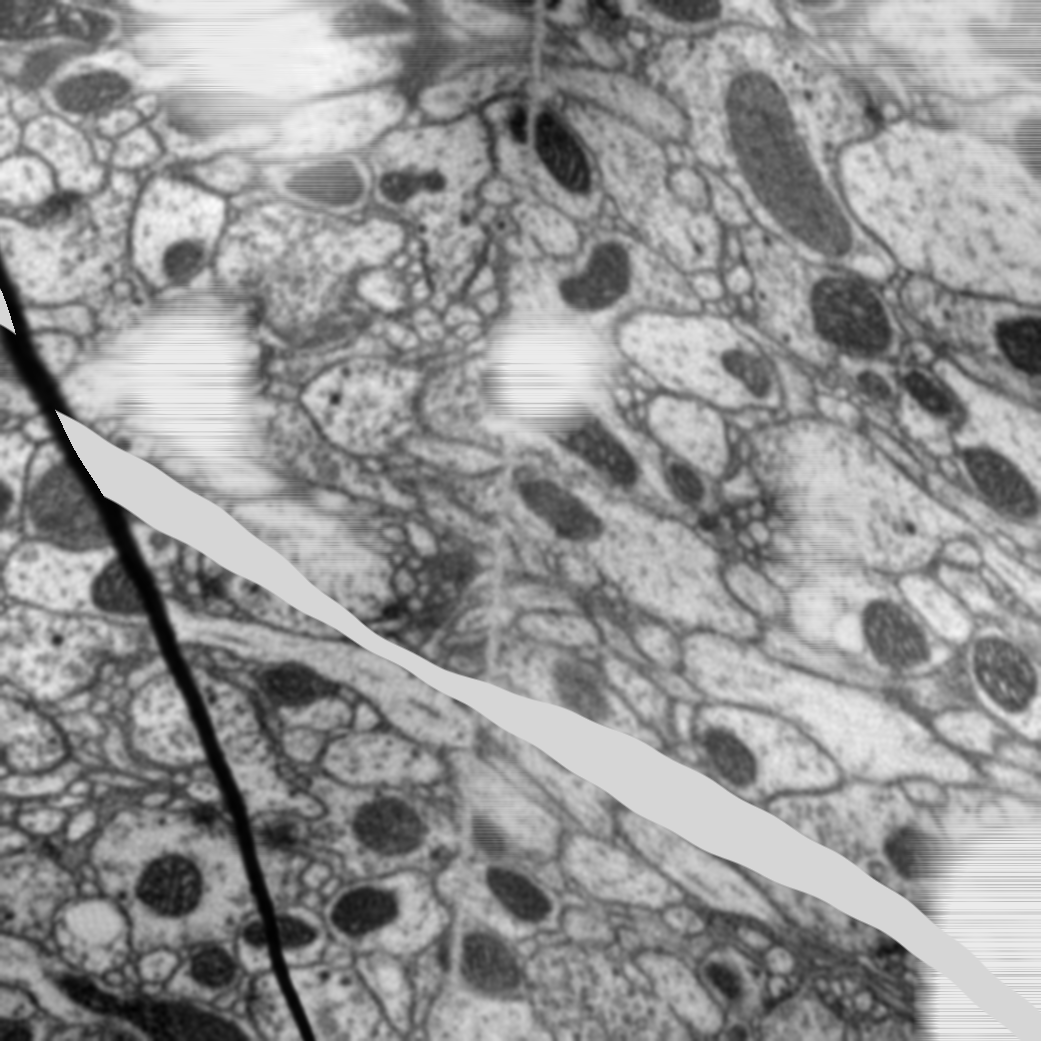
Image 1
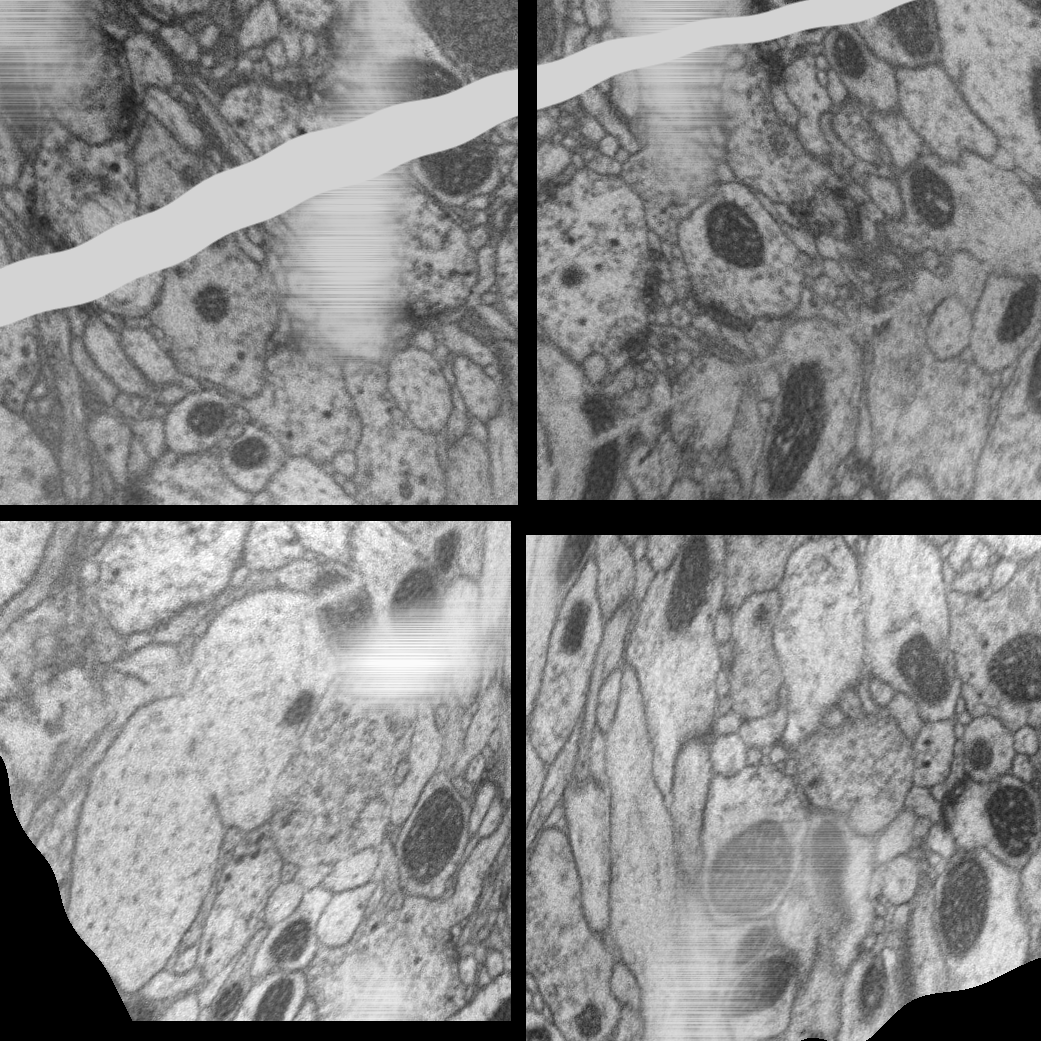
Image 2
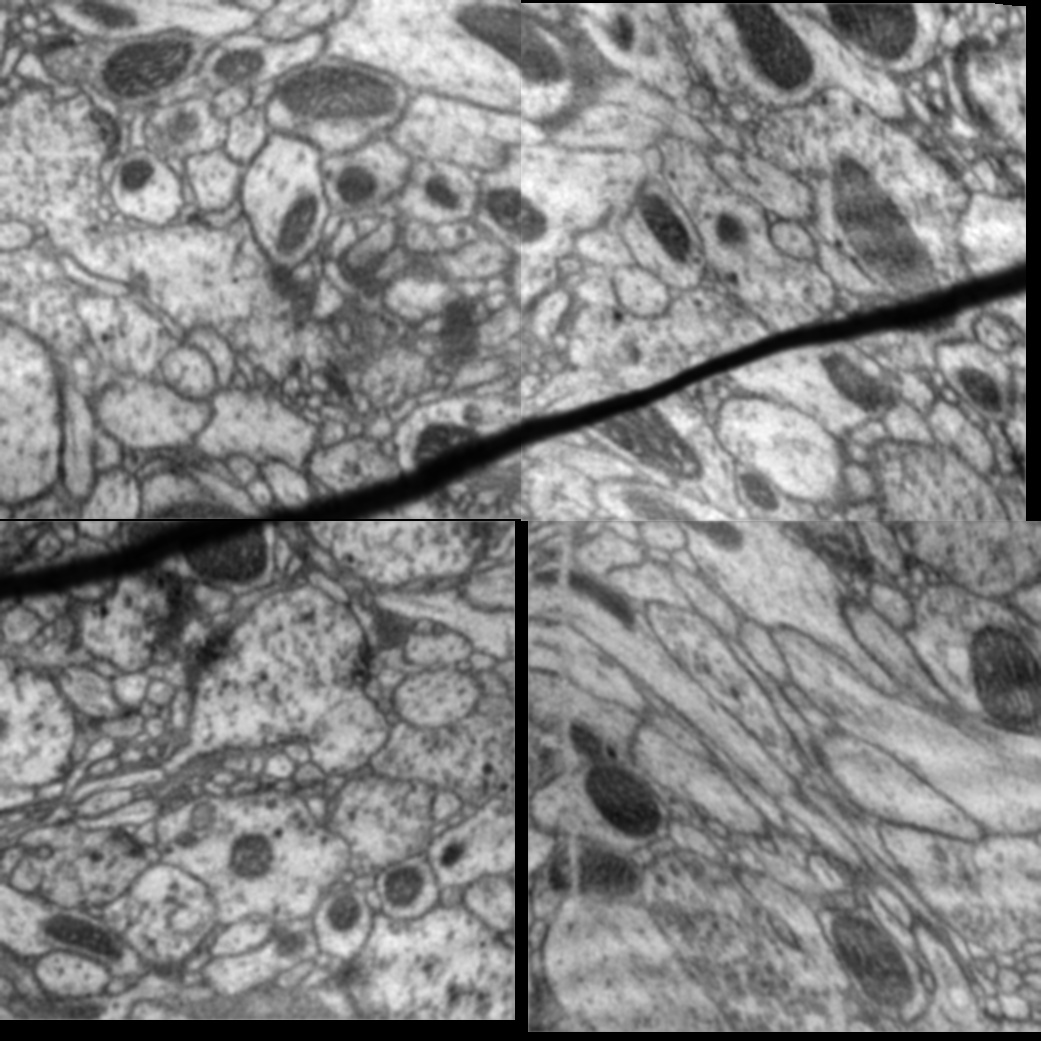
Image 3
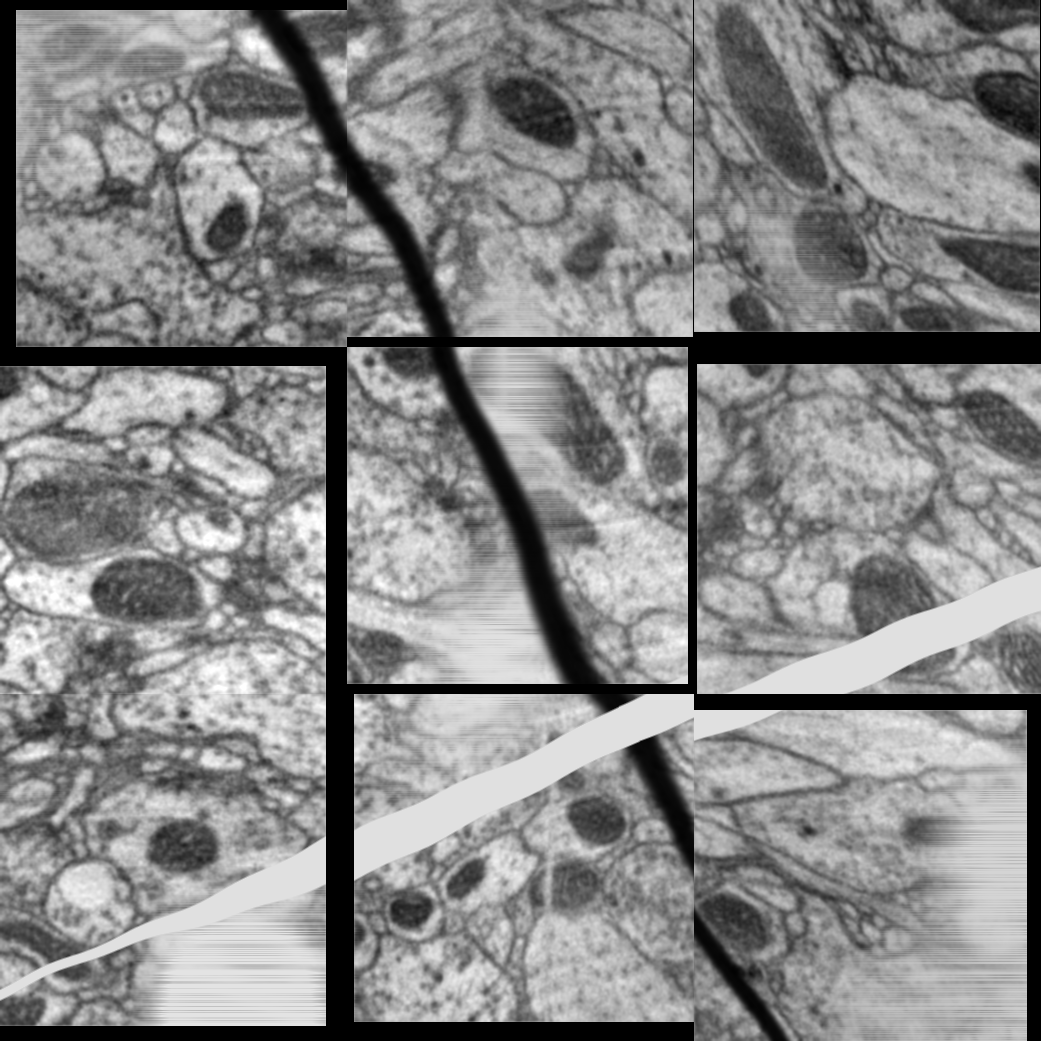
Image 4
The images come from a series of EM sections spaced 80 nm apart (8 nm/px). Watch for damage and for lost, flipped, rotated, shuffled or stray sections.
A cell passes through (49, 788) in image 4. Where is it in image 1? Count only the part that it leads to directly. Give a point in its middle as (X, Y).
(42, 823)

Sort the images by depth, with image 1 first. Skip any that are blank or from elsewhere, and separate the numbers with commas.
1, 4, 3, 2

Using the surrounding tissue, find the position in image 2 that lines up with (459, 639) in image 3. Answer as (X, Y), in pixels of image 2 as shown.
(487, 395)

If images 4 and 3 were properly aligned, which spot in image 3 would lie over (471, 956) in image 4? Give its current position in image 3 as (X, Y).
(472, 931)

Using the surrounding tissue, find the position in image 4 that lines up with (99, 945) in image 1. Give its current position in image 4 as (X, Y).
(94, 913)

